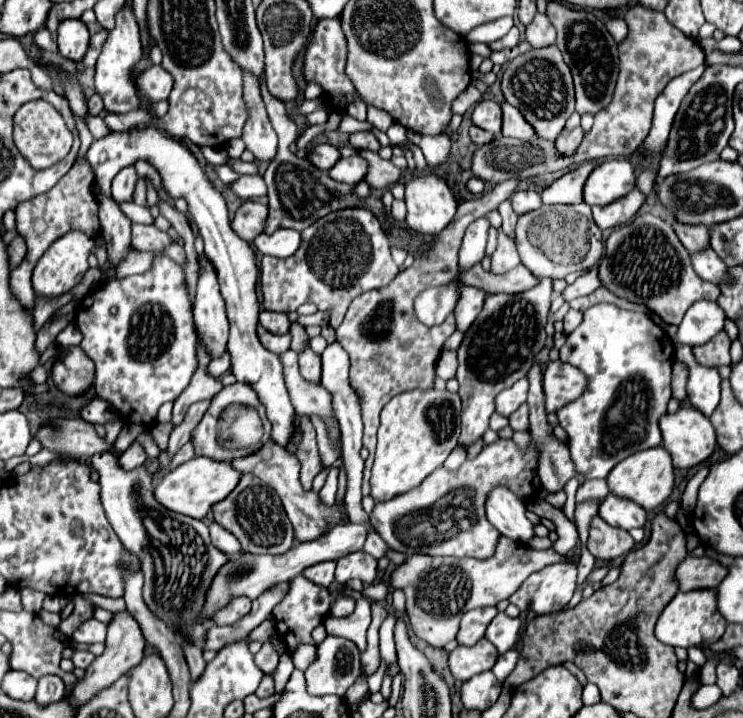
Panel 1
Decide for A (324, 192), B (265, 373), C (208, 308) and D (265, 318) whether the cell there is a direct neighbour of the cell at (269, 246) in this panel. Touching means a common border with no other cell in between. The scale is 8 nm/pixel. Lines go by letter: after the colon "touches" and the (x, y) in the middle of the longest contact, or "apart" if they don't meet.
A: touches (280, 228)
B: touches (253, 248)
C: apart
D: apart

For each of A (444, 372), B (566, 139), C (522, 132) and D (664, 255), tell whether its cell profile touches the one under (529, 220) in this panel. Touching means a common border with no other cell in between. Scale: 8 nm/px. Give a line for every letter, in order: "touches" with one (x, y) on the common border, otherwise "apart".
A: apart
B: apart
C: apart
D: touches (602, 252)

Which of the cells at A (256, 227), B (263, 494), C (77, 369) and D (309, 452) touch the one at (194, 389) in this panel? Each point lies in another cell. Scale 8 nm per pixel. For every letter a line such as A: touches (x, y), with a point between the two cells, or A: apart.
A: apart
B: apart
C: apart
D: apart

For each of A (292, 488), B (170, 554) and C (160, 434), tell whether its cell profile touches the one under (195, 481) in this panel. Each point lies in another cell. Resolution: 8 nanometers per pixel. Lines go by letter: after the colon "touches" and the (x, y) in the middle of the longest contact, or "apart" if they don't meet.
A: touches (235, 469)
B: touches (172, 510)
C: apart

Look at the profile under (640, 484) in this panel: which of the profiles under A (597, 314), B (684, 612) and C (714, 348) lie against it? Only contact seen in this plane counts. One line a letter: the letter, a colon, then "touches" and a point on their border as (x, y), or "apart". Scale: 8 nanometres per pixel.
A: touches (631, 455)
B: apart
C: apart

